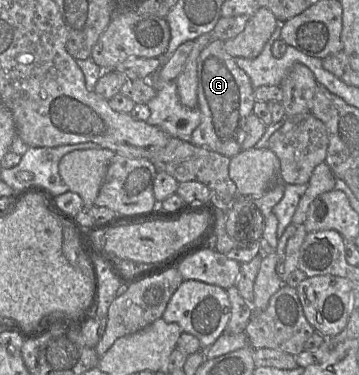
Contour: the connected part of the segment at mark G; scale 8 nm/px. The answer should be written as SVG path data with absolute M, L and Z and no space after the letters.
M212 40L198 57L197 95L201 122L192 132L190 142L231 158L241 151L243 127L256 101L249 76L225 52L223 44L224 41Z

